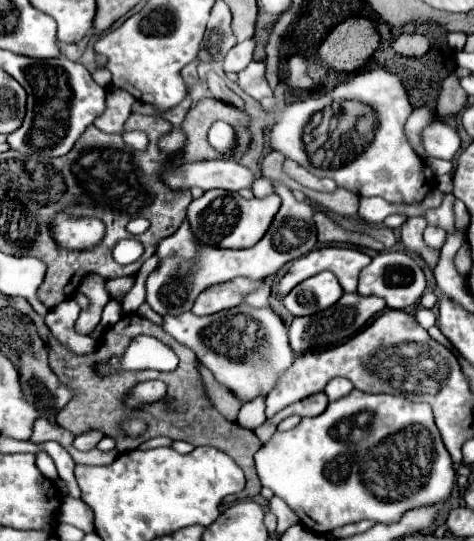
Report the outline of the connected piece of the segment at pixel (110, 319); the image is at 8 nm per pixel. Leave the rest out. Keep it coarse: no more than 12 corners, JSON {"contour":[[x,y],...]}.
{"contour":[[110,299],[103,309],[100,324],[105,329],[121,317],[121,304]]}

